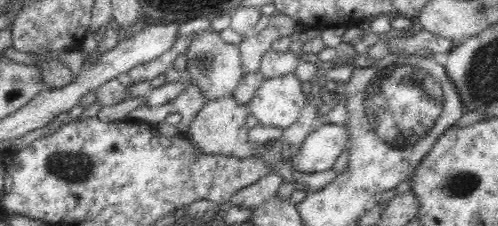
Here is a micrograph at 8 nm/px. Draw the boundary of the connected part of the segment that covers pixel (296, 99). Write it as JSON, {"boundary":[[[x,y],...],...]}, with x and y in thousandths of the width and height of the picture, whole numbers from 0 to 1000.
{"boundary":[[[590,323],[530,350],[498,465],[518,549],[566,575],[586,558],[614,451],[602,367]]]}

